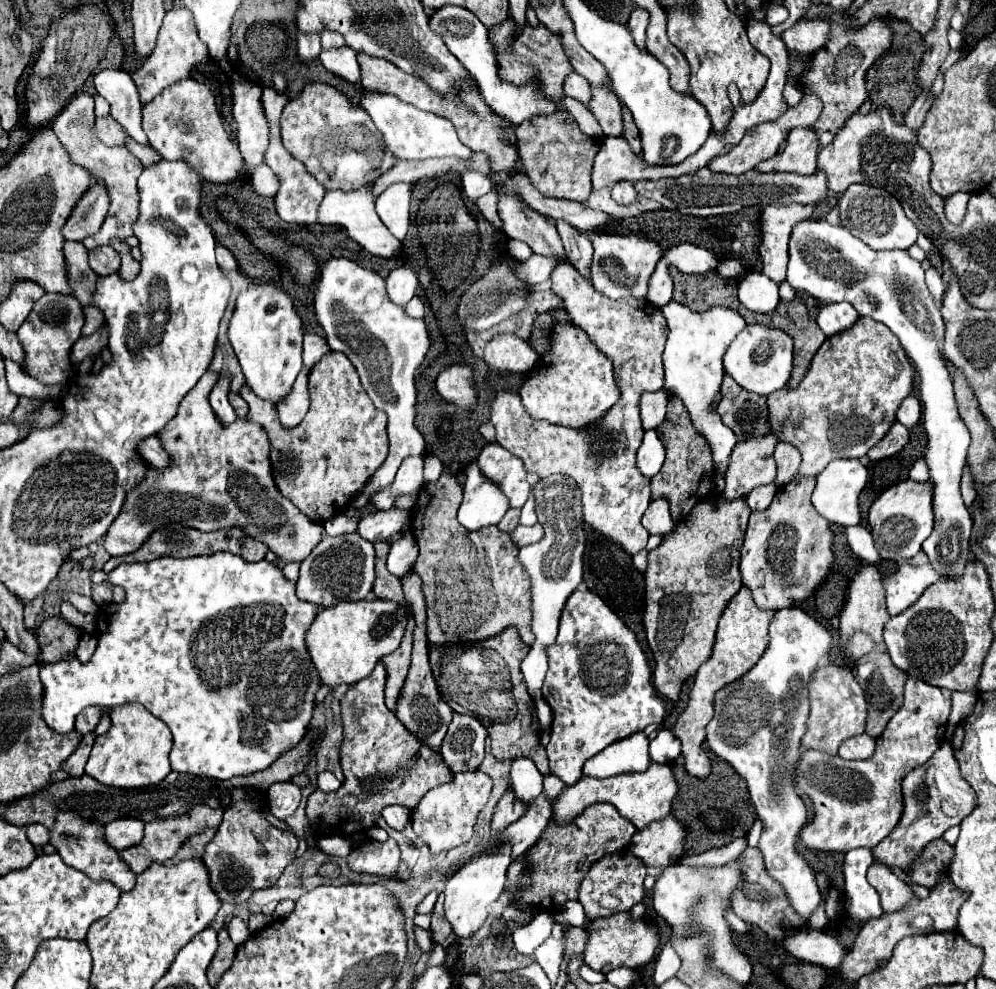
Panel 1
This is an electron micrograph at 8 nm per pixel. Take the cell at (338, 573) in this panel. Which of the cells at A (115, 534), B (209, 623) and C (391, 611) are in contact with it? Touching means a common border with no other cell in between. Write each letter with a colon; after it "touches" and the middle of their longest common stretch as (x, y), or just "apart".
A: touches (313, 547)
B: touches (303, 599)
C: touches (346, 599)

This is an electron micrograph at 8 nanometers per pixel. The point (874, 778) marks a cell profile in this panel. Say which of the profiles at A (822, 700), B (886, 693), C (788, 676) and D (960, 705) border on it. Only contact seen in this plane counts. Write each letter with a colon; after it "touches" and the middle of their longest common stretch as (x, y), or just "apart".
A: touches (820, 751)
B: touches (897, 709)
C: touches (794, 775)
D: touches (950, 706)

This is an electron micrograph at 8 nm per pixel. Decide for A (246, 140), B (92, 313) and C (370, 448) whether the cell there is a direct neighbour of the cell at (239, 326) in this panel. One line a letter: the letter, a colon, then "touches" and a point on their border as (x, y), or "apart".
A: apart
B: apart
C: touches (259, 395)

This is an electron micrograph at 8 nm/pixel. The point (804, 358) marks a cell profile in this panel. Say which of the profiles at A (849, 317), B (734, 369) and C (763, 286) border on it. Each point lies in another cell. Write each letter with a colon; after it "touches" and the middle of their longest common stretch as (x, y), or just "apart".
A: touches (820, 328)
B: touches (788, 335)
C: touches (771, 311)

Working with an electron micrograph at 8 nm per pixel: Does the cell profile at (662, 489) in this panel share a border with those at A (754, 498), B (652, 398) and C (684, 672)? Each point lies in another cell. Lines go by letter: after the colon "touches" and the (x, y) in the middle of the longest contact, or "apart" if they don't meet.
A: apart
B: touches (665, 413)
C: touches (693, 507)

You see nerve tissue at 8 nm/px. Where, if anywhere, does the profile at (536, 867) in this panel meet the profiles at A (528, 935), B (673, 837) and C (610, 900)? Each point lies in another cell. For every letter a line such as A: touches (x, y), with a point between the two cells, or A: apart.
A: touches (544, 911)
B: touches (632, 838)
C: touches (595, 863)

